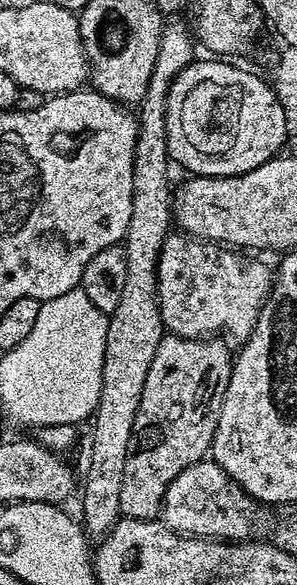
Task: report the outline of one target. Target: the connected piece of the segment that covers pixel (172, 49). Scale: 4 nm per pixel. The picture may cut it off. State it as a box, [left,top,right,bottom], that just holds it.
[81,20,197,541]

